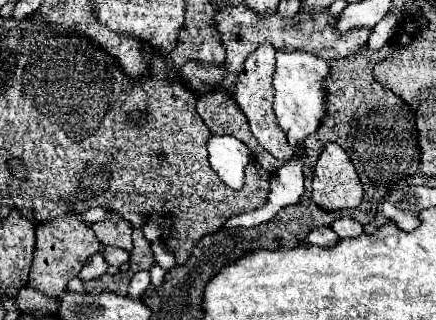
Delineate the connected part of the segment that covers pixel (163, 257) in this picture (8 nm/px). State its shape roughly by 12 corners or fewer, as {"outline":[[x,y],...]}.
{"outline":[[155,241],[155,261],[163,269],[175,267],[175,257],[161,241]]}

